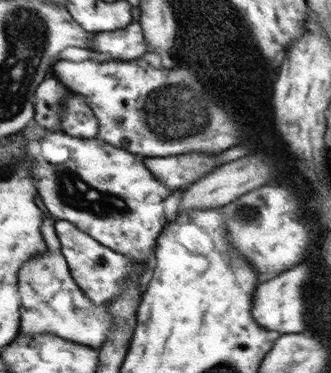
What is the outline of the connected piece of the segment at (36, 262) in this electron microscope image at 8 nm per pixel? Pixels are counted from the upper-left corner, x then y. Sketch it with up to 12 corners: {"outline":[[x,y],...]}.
{"outline":[[46,214],[48,252],[20,269],[18,334],[95,350],[112,339],[112,305],[76,285]]}

